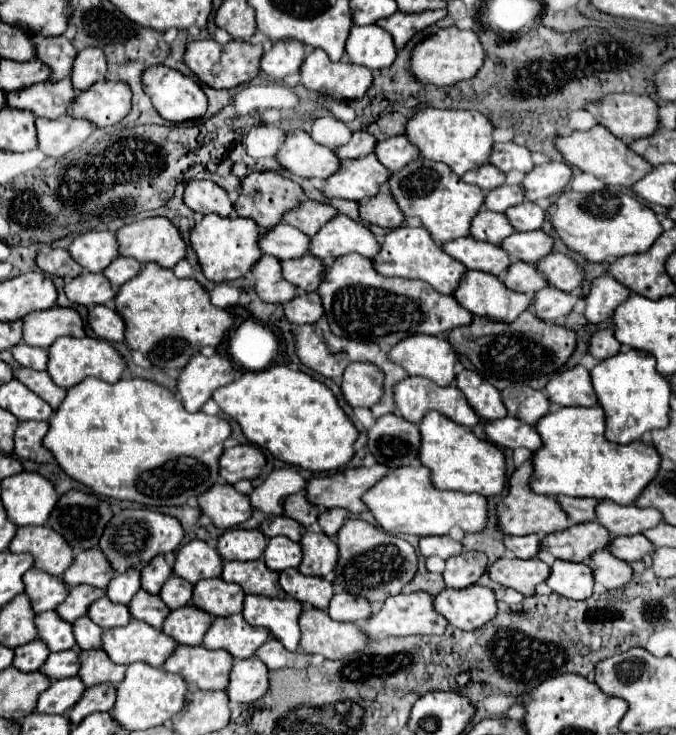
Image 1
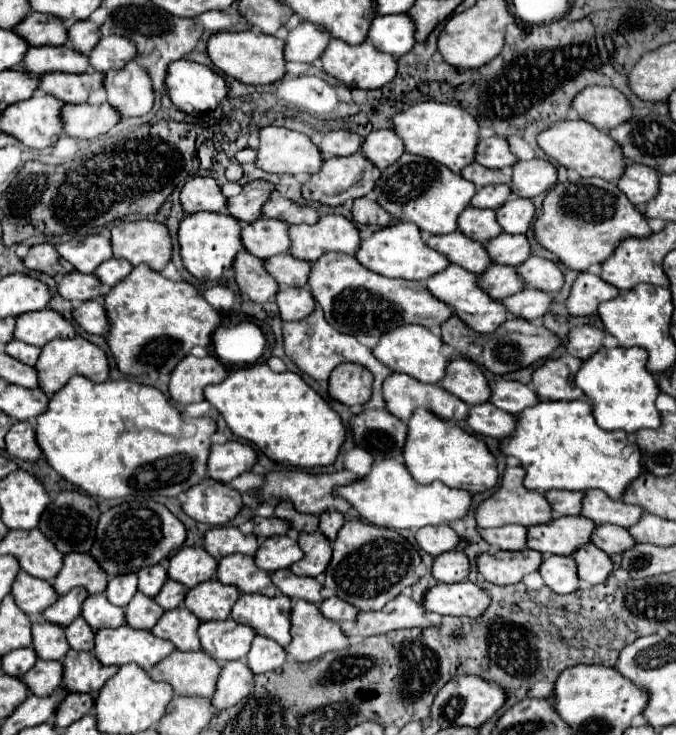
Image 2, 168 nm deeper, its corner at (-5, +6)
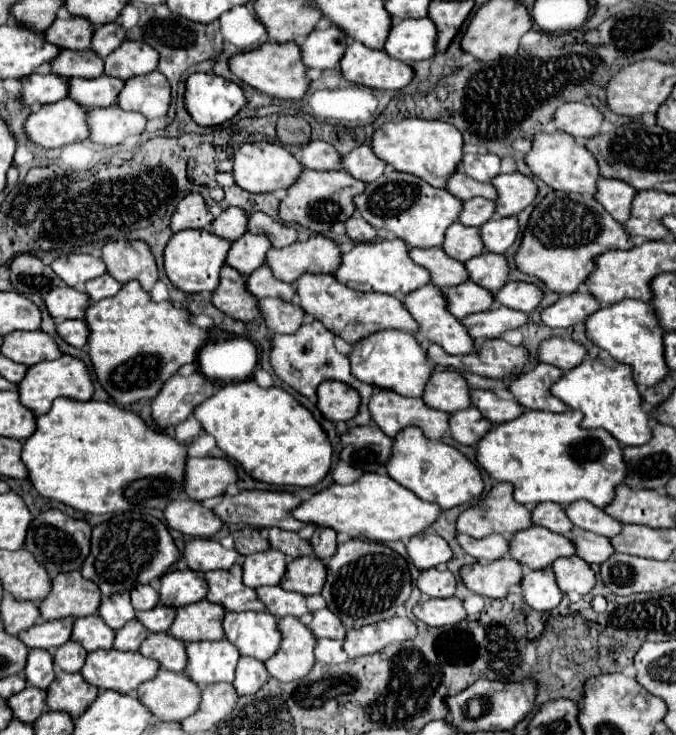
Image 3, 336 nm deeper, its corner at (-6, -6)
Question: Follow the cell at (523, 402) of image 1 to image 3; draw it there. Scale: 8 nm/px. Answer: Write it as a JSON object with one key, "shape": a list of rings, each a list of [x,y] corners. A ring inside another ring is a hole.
{"shape":[[[473,390],[471,402],[493,424],[503,424],[507,420],[515,420],[515,416],[521,416],[521,412],[523,412],[523,408],[519,408],[519,404],[515,404],[513,398],[503,400],[493,390]]]}

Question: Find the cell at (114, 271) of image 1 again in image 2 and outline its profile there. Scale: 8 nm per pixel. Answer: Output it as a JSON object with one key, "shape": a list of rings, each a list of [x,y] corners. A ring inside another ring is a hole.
{"shape":[[[114,258],[106,260],[104,264],[100,264],[100,266],[94,270],[94,274],[96,274],[98,280],[102,282],[104,290],[108,290],[108,288],[112,288],[114,284],[118,284],[118,282],[120,282],[126,274],[130,274],[130,272],[132,272],[132,266],[126,264],[126,260],[114,260]]]}

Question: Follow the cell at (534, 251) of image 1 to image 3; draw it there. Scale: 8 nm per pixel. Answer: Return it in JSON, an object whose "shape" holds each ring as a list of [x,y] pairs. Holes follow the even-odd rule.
{"shape":[[[483,252],[465,262],[469,278],[487,290],[499,292],[505,282],[509,282],[509,262],[507,256],[495,256],[493,252]]]}

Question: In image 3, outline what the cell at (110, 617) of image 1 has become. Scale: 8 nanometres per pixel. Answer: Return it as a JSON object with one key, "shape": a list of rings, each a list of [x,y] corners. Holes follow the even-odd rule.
{"shape":[[[85,616],[85,618],[77,618],[73,624],[73,634],[71,640],[79,642],[87,652],[99,650],[99,648],[113,648],[113,640],[115,640],[115,630],[107,628],[107,624],[103,624],[101,616]]]}

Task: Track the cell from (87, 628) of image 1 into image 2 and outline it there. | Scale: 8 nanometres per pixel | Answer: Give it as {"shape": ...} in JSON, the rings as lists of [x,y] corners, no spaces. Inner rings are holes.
{"shape":[[[78,616],[70,626],[64,628],[68,646],[78,652],[90,652],[94,648],[94,632],[90,632],[90,626]]]}

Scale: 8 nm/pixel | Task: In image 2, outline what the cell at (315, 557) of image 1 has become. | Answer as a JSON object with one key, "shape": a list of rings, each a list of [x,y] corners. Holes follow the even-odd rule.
{"shape":[[[302,532],[298,538],[298,546],[302,548],[304,556],[302,556],[302,560],[298,560],[296,564],[290,566],[290,570],[296,576],[316,578],[318,574],[322,574],[328,568],[330,556],[332,556],[332,544],[330,544],[330,540],[326,540],[326,536],[322,536],[320,532],[314,532],[314,534]]]}

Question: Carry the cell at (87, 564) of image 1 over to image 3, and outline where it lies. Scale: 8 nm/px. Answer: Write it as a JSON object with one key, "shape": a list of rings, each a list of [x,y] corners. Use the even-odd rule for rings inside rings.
{"shape":[[[59,574],[53,578],[53,588],[49,596],[39,604],[41,616],[45,620],[55,620],[63,616],[89,616],[95,614],[101,604],[99,586],[91,580],[79,576],[77,580],[71,574]]]}

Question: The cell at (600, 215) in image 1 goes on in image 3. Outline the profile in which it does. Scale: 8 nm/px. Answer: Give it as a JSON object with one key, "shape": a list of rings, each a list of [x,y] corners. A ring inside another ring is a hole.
{"shape":[[[551,192],[533,210],[529,226],[525,228],[521,246],[515,254],[519,270],[537,276],[545,286],[559,294],[571,294],[581,288],[587,276],[595,270],[595,258],[607,250],[633,248],[623,224],[609,216],[609,212],[593,198],[573,192]]]}

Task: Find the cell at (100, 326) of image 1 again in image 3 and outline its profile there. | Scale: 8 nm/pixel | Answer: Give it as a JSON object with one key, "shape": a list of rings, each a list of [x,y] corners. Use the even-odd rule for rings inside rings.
{"shape":[[[83,318],[79,320],[63,320],[57,324],[57,332],[61,334],[61,338],[75,346],[75,348],[85,348],[87,346],[87,336],[89,336],[89,328],[87,322]]]}

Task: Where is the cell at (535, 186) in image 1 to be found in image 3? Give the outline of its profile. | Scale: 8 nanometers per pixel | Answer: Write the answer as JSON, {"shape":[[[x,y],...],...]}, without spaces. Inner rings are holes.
{"shape":[[[519,172],[499,174],[497,178],[493,178],[493,186],[499,192],[499,198],[495,202],[499,216],[517,216],[535,200],[539,192],[533,176]]]}

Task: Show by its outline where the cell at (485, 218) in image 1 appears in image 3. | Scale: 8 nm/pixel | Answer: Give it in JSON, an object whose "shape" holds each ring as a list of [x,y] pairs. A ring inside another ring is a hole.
{"shape":[[[453,222],[445,232],[443,250],[459,262],[467,262],[473,256],[479,256],[485,250],[483,242],[479,240],[479,228]]]}

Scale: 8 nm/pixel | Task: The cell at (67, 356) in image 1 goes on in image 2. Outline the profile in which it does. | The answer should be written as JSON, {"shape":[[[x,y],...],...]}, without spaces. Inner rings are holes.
{"shape":[[[76,336],[70,340],[52,340],[48,342],[36,362],[36,372],[38,372],[38,386],[44,394],[54,394],[58,392],[72,376],[84,376],[92,382],[106,382],[108,380],[108,358],[106,354],[90,344],[88,340]]]}

